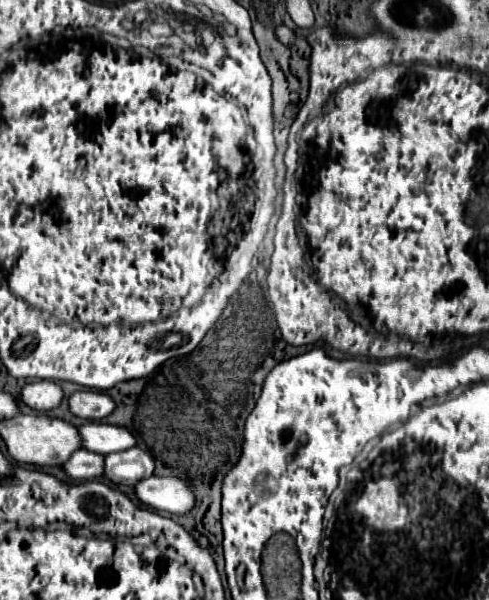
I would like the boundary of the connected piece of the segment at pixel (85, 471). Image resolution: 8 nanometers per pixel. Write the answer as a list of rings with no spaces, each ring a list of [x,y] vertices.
[[[81,450],[81,452],[75,452],[75,456],[71,456],[71,460],[67,460],[63,470],[67,472],[69,478],[91,480],[91,478],[101,478],[105,474],[103,464],[105,464],[103,454]]]

